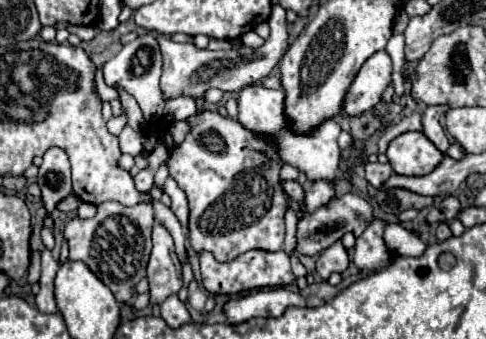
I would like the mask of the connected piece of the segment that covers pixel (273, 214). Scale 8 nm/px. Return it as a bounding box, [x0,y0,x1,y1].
[169,111,287,263]

